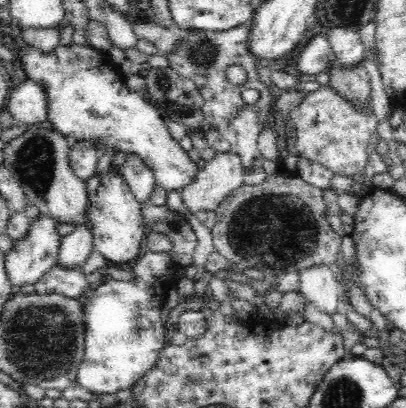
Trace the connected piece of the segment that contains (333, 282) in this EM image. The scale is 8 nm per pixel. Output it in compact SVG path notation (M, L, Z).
M317 267L299 272L298 290L306 299L316 303L316 307L328 314L341 311L340 296L344 293L341 285L328 267Z

